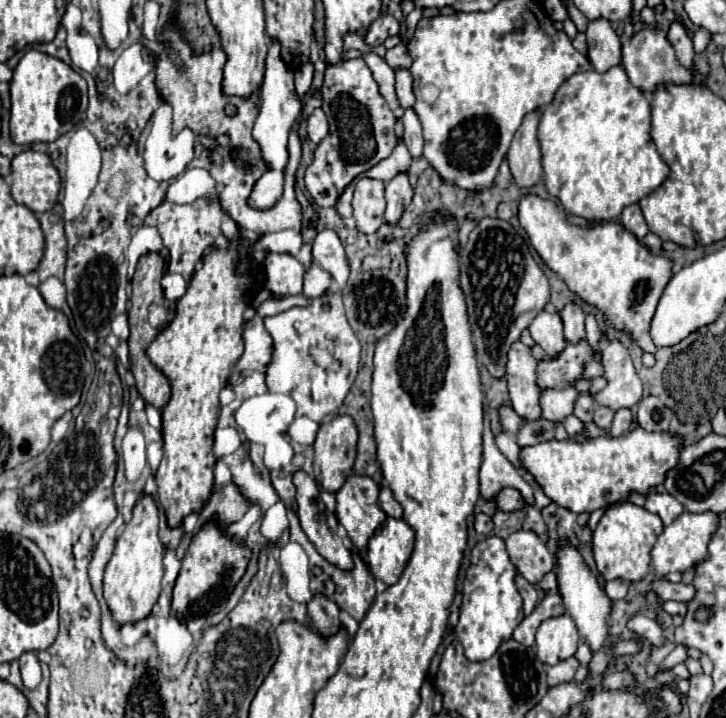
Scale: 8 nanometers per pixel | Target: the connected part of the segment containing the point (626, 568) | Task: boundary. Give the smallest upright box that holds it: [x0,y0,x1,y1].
[593,500,663,582]

